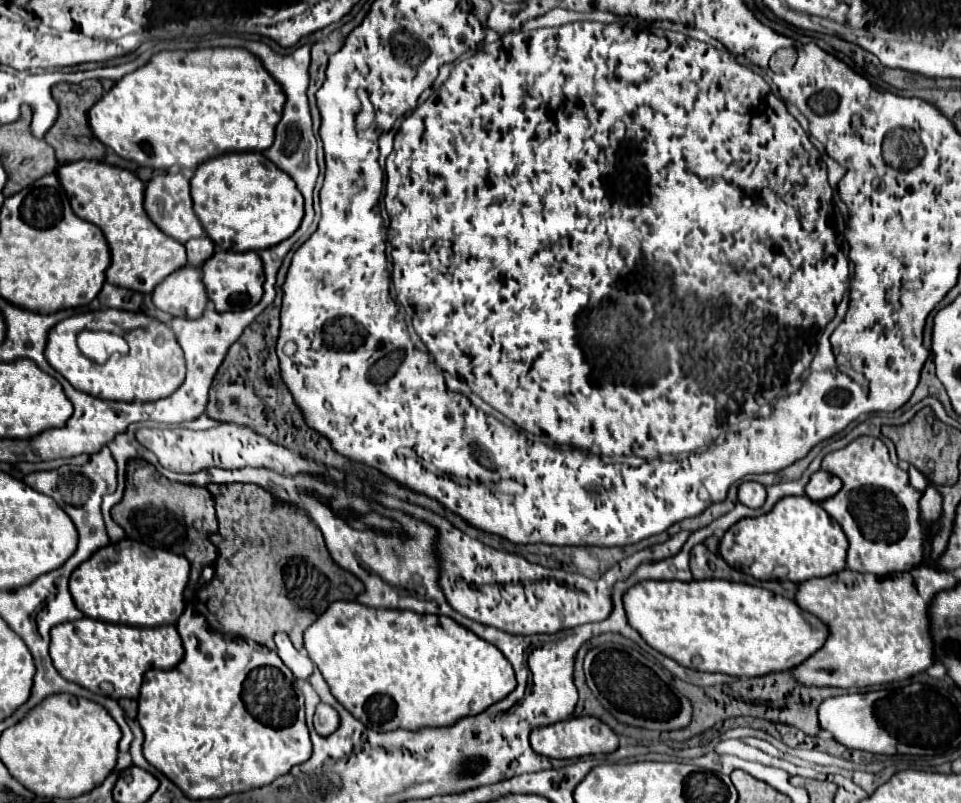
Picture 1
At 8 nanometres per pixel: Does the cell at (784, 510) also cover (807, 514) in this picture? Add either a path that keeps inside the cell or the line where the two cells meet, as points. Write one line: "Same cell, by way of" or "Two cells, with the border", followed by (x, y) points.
Same cell, by way of (796, 516)

